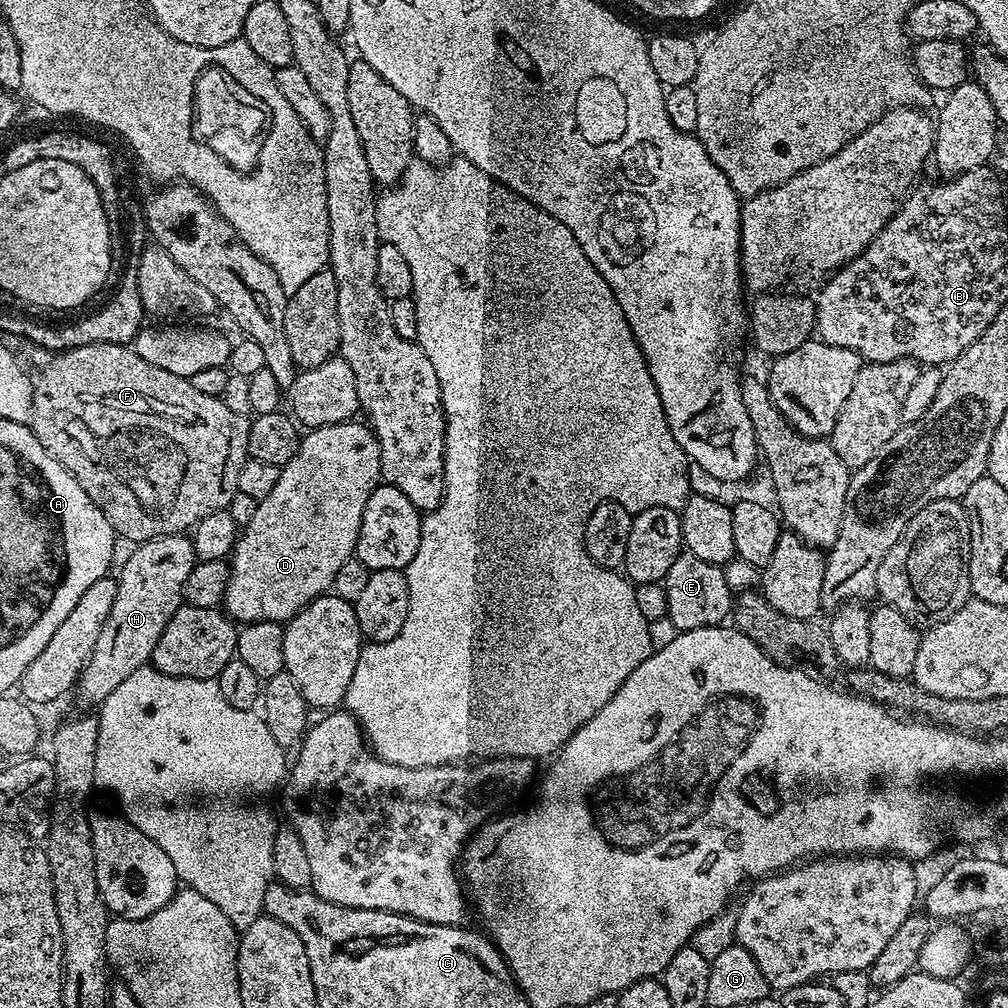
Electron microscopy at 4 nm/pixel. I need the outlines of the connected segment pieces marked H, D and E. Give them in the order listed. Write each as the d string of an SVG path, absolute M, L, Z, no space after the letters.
M187 535L159 536L137 543L126 566L118 574L118 598L114 598L110 618L106 618L106 626L102 626L102 634L98 634L98 642L94 645L90 658L84 663L84 669L74 689L75 695L80 695L82 703L93 706L103 704L121 682L134 674L134 670L145 667L151 661L154 646L158 646L158 638L162 638L162 630L166 630L166 622L182 606L184 583L186 578L190 578L190 570L196 563L196 551Z
M349 422L347 424L327 424L321 428L313 428L301 439L298 446L298 454L294 454L294 458L290 458L290 462L282 465L280 477L274 490L270 490L270 494L266 494L266 498L262 498L256 505L254 510L254 518L250 518L250 522L239 533L236 546L232 549L230 557L230 567L228 570L228 585L224 591L222 608L225 613L233 621L239 622L241 625L253 624L255 620L279 620L287 622L292 617L298 615L311 600L325 595L333 587L335 575L338 570L342 569L347 560L353 559L356 550L356 539L358 538L358 530L362 522L362 510L366 510L366 498L370 498L370 494L376 489L377 484L381 483L380 478L380 447L376 441L376 434L372 431L367 423Z
M687 550L681 551L680 556L670 566L670 570L662 581L666 590L667 616L674 622L677 633L698 630L699 628L715 628L723 625L724 620L733 615L734 591L724 577L725 569L718 564L702 562Z

